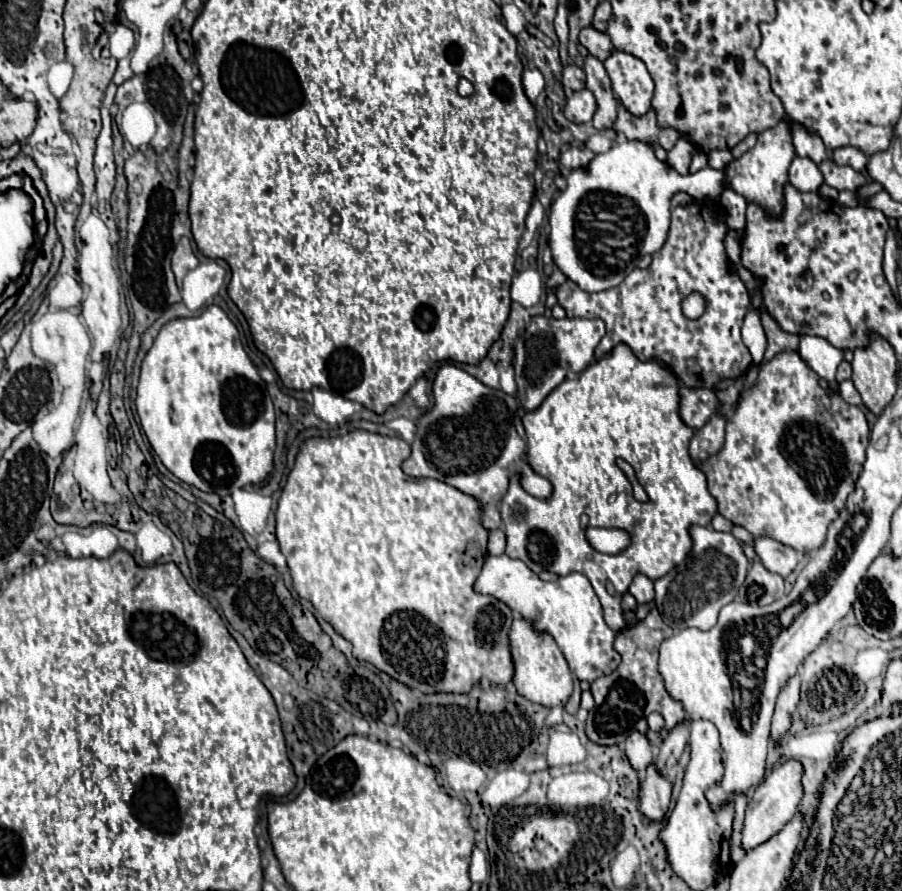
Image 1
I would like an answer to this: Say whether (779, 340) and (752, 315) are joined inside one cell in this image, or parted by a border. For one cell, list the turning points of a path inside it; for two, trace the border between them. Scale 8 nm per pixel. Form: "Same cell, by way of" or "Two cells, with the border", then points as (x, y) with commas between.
Two cells, with the border (761, 312), (761, 322), (767, 337), (767, 349), (764, 355), (763, 362)

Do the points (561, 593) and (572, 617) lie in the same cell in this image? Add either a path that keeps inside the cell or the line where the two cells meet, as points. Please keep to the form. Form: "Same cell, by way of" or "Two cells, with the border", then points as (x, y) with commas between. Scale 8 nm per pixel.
Same cell, by way of (569, 605)

